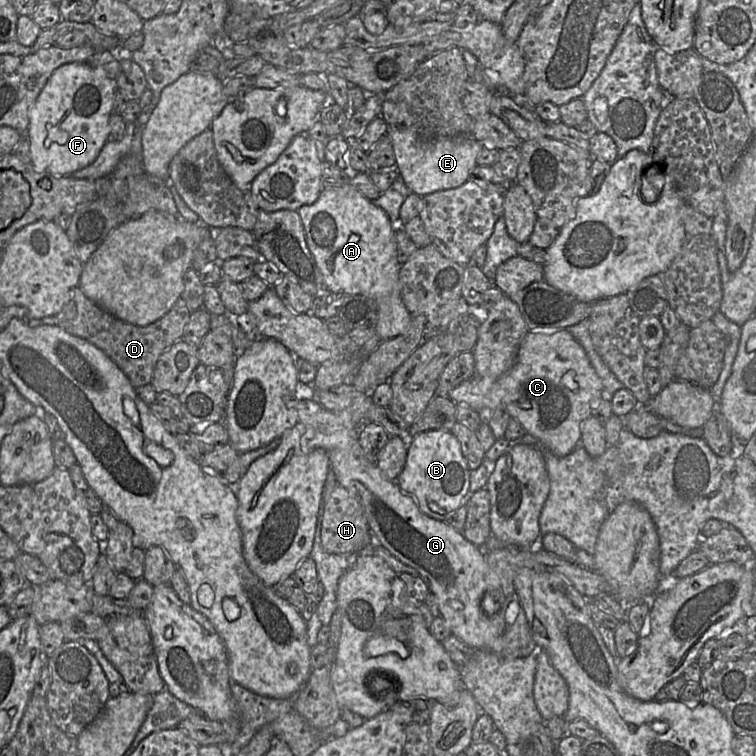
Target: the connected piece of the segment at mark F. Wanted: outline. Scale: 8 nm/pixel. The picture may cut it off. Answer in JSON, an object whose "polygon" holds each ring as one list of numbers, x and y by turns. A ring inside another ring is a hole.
{"polygon":[[78,62,57,68,29,110,29,125,24,136,29,141,31,164,35,172,64,177,93,163,108,141,116,91,115,81,108,78,102,68]]}

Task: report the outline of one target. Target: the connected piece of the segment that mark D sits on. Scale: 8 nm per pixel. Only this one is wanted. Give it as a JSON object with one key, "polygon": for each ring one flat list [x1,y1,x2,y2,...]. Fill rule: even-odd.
{"polygon":[[77,286,56,317,57,326,101,349,128,377,132,386,138,388,151,383,159,356,175,342,183,339,191,313,184,299,180,297,161,319,147,326,136,326,114,317,87,298]]}

